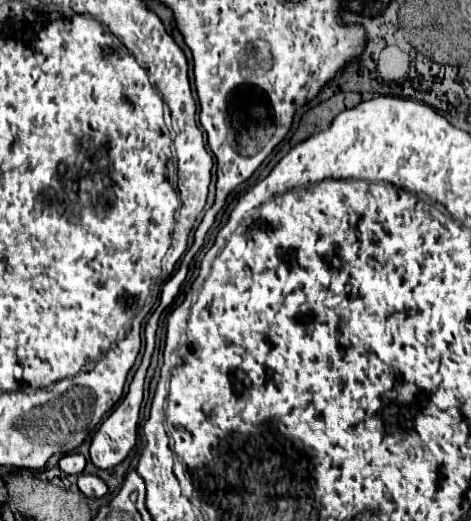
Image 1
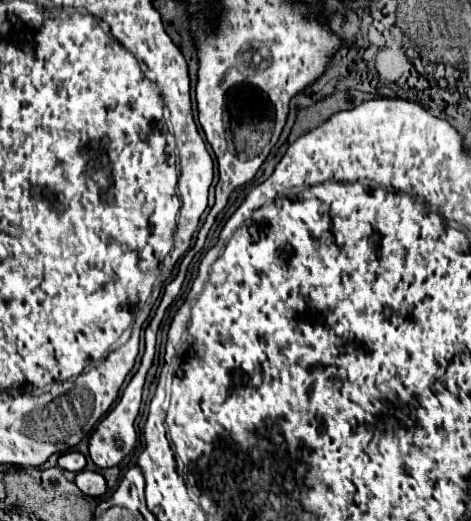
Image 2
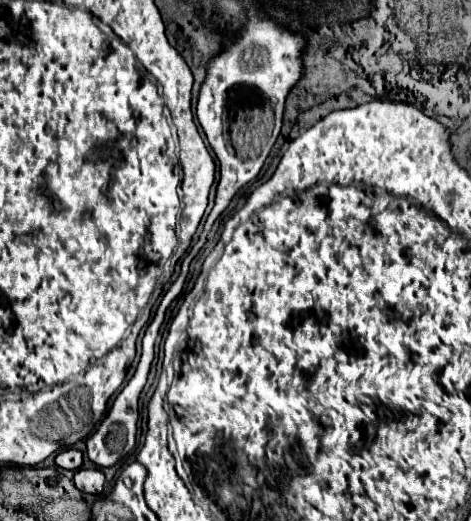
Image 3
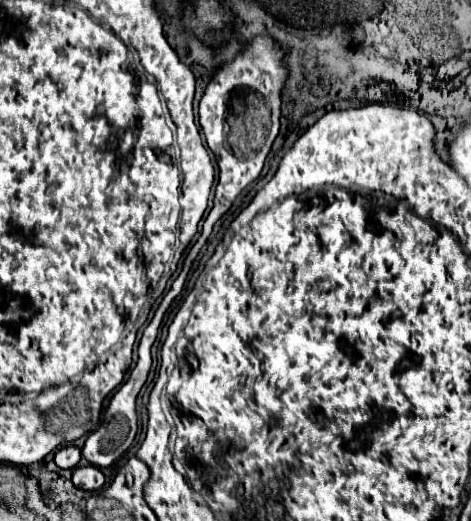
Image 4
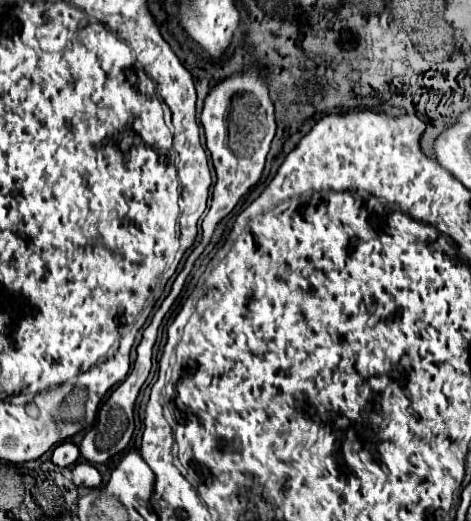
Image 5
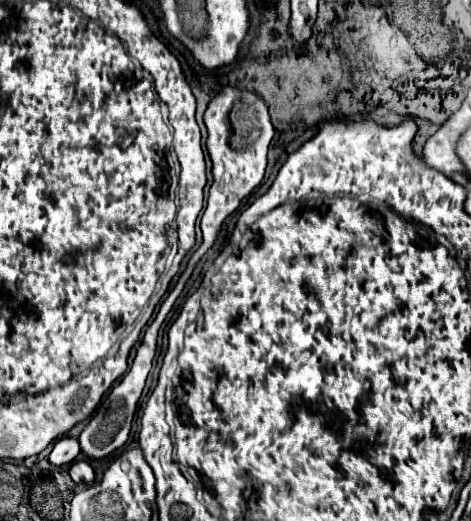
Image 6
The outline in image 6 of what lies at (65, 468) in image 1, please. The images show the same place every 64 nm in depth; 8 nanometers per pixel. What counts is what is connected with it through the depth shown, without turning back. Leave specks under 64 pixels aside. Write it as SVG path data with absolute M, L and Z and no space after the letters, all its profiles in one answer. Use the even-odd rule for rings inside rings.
M62 436L62 438L54 444L48 460L50 460L54 466L64 466L64 464L72 464L78 454L80 454L80 444L78 444L78 440L76 440L76 438L70 438L70 436Z

